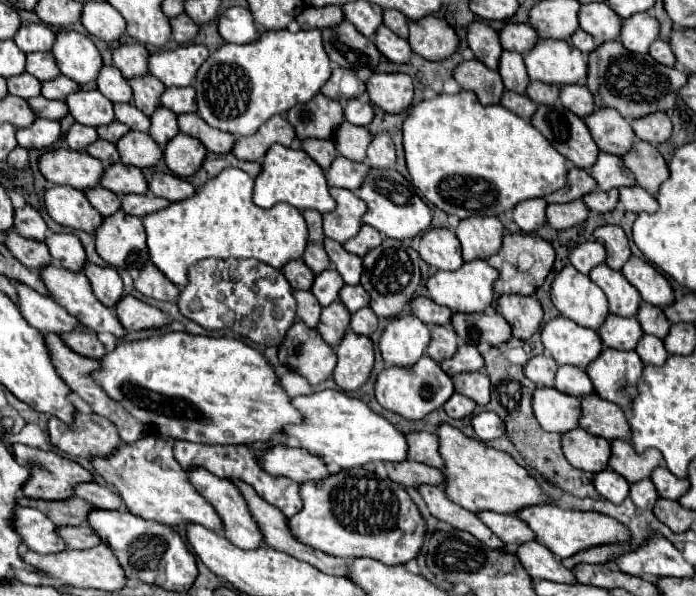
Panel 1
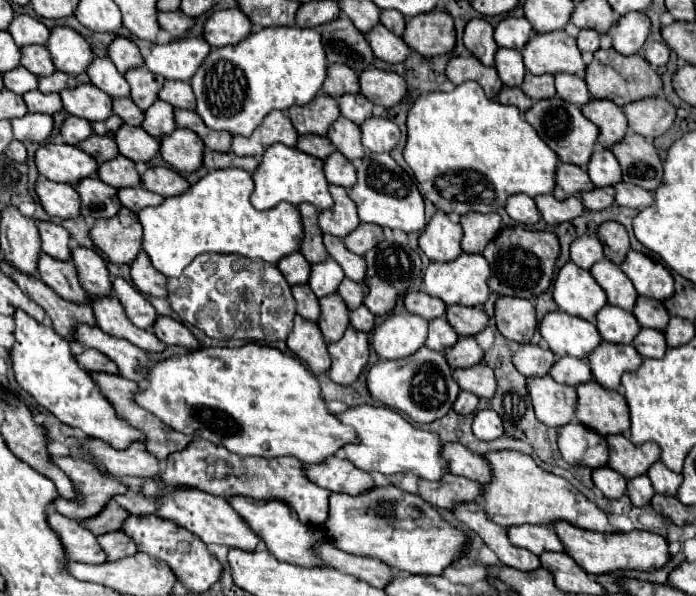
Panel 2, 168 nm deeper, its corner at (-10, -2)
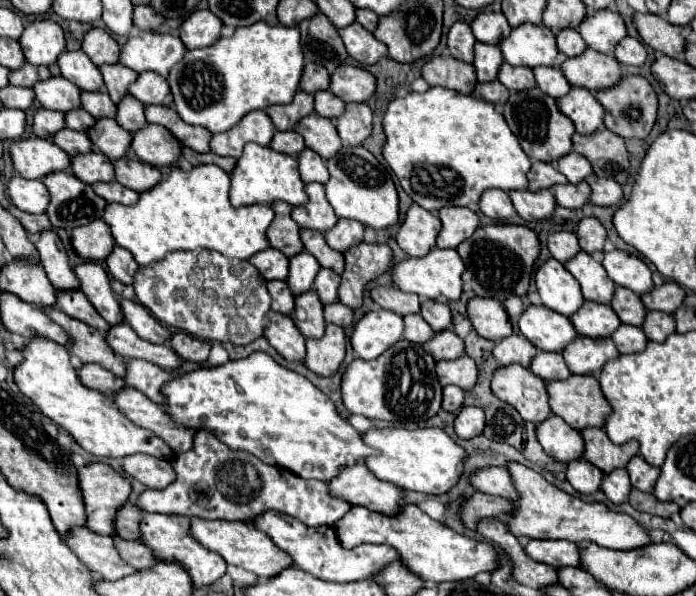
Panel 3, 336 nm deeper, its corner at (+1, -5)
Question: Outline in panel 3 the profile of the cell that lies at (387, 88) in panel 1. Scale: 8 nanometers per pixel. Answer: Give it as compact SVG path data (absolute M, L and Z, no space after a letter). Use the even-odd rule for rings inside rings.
M340 65L330 77L330 91L344 103L368 101L376 91L376 79L366 69Z

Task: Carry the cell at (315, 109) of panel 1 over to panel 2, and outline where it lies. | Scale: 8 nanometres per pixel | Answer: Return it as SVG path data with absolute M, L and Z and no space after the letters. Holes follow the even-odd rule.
M319 94L307 106L291 106L289 118L299 134L319 134L327 136L333 122L341 116L339 102L327 94Z

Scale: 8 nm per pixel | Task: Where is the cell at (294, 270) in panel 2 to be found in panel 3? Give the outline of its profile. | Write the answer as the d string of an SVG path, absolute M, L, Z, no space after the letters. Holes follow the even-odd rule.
M268 247L264 251L258 251L248 259L264 279L286 279L288 277L288 257L284 257L280 251Z

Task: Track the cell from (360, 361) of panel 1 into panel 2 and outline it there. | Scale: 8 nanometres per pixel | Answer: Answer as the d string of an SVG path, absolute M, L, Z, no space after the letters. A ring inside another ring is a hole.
M349 326L339 342L329 344L329 354L331 354L331 360L333 360L331 370L329 370L329 378L333 382L337 382L337 384L351 386L359 378L359 374L363 372L363 368L369 362L369 336L365 332L359 332L359 330Z

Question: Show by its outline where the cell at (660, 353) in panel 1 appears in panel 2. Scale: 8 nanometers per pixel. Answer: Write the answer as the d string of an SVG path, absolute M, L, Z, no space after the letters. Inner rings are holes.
M641 328L633 346L645 358L663 358L667 352L667 342L665 342L663 332L655 332L651 328L647 328L647 330Z

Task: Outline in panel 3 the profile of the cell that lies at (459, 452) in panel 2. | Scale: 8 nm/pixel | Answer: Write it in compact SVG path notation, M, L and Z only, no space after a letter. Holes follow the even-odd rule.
M492 467L492 469L482 469L474 475L470 475L472 485L488 495L498 495L506 497L510 501L518 499L518 491L510 479L510 471L506 467Z

